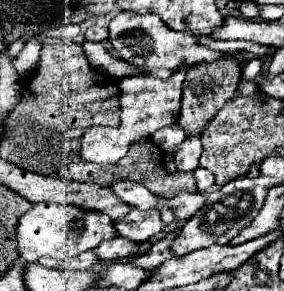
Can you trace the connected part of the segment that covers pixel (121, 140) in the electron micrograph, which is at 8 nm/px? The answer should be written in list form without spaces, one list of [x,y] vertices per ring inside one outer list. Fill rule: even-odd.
[[[178,69],[172,73],[170,79],[160,79],[160,77],[146,77],[146,75],[138,75],[138,77],[124,77],[118,81],[118,89],[120,89],[120,127],[114,129],[114,135],[104,135],[102,137],[102,151],[90,151],[90,137],[80,137],[82,149],[80,149],[80,159],[82,161],[92,161],[92,163],[100,163],[100,165],[108,165],[108,163],[116,163],[120,161],[130,143],[136,143],[144,137],[150,137],[154,131],[172,125],[178,121],[178,113],[180,113],[180,97],[182,97],[182,83],[184,83],[184,69]]]

